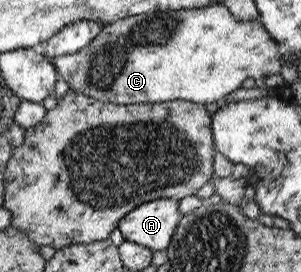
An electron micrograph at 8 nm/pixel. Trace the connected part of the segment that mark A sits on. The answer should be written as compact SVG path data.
M160 198L140 204L117 222L123 240L160 252L168 246L181 214L178 200Z

